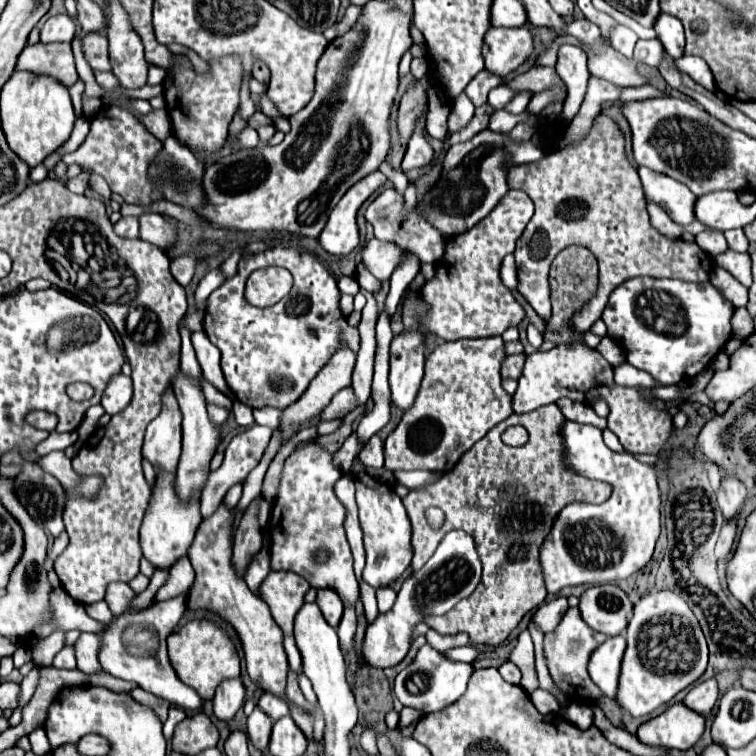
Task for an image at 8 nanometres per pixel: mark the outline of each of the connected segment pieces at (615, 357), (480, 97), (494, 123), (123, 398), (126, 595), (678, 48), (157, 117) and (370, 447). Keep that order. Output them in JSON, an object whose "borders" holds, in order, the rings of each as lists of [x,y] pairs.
{"borders":[[[[603,337],[603,339],[601,339],[597,351],[599,351],[599,353],[609,361],[609,365],[613,365],[613,367],[617,367],[617,365],[621,365],[621,363],[625,361],[623,349],[621,349],[617,343],[613,343],[609,337]]],[[[483,69],[479,75],[475,75],[475,79],[467,85],[467,97],[473,101],[475,107],[481,107],[487,103],[487,93],[497,87],[497,83],[501,83],[501,79],[497,79],[495,73]]],[[[529,109],[523,111],[523,113],[519,113],[519,115],[513,115],[513,113],[509,113],[509,111],[495,111],[495,113],[491,115],[489,129],[491,129],[491,131],[499,131],[499,133],[511,131],[515,125],[525,123],[527,117],[529,117]]],[[[117,375],[107,385],[107,391],[103,393],[101,405],[103,405],[107,415],[117,415],[117,413],[123,411],[123,407],[127,407],[131,403],[131,395],[133,395],[131,379],[125,377],[125,375]]],[[[111,583],[111,587],[107,587],[105,601],[109,603],[111,613],[125,613],[135,597],[137,593],[127,583]]],[[[661,13],[653,25],[657,39],[663,43],[665,51],[669,57],[679,59],[683,55],[683,47],[685,47],[685,35],[683,35],[683,25],[677,17]]],[[[155,111],[155,113],[149,113],[149,115],[145,115],[145,117],[141,119],[141,123],[147,127],[147,131],[155,133],[155,137],[159,137],[159,141],[165,141],[165,139],[173,133],[167,111]]],[[[373,435],[373,437],[365,443],[363,451],[359,453],[359,459],[361,459],[361,463],[363,463],[365,467],[381,469],[381,467],[383,467],[383,441],[381,441],[377,435]]]]}

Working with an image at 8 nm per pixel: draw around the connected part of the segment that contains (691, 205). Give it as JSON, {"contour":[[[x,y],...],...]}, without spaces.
{"contour":[[[639,167],[639,177],[647,201],[659,203],[667,211],[667,215],[679,225],[695,221],[697,195],[693,195],[689,187],[647,167]]]}

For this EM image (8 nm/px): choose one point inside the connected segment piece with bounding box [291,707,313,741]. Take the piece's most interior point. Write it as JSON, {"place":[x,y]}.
{"place":[305,722]}

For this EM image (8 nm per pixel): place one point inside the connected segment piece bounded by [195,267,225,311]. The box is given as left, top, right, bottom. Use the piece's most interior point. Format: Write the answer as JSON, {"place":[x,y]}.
{"place":[213,279]}

